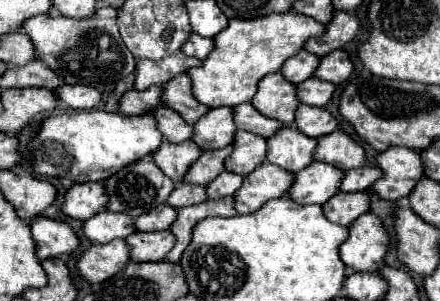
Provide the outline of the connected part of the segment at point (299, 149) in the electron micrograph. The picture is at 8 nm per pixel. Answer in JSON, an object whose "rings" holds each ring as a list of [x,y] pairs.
{"rings":[[[282,129],[278,135],[268,139],[268,163],[274,163],[288,171],[302,171],[306,165],[312,165],[318,139],[306,137],[298,129]]]}

